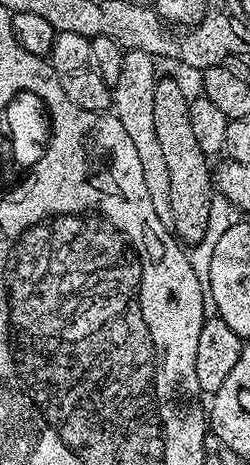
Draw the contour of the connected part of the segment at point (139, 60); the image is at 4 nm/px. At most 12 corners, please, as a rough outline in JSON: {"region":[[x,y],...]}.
{"region":[[128,49],[113,115],[141,159],[161,223],[174,226],[169,166],[153,123],[156,58]]}

